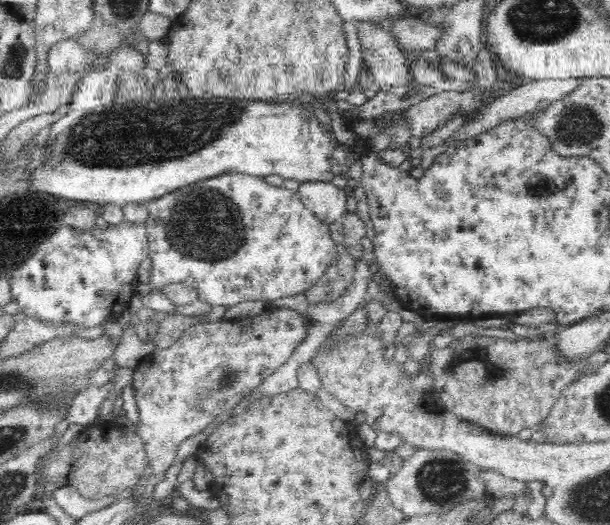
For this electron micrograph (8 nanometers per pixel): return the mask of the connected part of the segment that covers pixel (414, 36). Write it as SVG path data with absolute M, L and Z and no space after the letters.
M415 17L399 20L393 26L391 24L385 26L394 32L401 47L409 51L438 50L438 43L442 43L446 35L444 24L425 23Z

